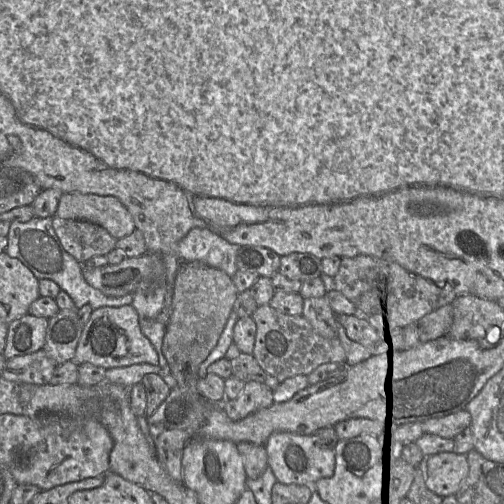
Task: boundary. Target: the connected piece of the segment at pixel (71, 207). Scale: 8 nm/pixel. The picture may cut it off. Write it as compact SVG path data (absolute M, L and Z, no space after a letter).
M64 193L59 200L55 216L95 223L116 239L128 236L136 229L131 213L115 196Z

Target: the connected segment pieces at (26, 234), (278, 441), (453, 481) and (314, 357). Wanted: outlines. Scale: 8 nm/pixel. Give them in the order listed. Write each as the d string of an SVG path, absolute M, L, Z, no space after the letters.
M34 217L27 222L12 222L7 235L5 252L18 258L32 273L40 279L56 282L61 290L69 294L77 308L89 304L93 310L100 307L119 307L133 303L133 293L121 297L110 297L87 283L83 276L83 265L71 256L62 246L53 229L53 217Z
M276 432L267 439L264 447L267 453L267 464L280 483L313 487L319 479L333 476L335 452L319 444L313 435Z
M449 452L427 458L427 487L442 497L456 495L469 473L467 455Z
M260 305L252 318L257 325L252 355L260 367L279 383L298 375L308 376L323 364L345 364L346 355L338 335L335 338L323 337L302 315L287 315L270 305Z

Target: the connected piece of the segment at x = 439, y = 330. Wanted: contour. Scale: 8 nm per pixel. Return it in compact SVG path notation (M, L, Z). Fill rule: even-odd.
M451 304L427 314L403 330L403 349L411 349L447 335L452 321L453 308Z

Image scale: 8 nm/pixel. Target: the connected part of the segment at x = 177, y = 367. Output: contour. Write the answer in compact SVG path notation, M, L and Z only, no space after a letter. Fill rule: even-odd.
M198 262L180 266L175 277L172 312L162 350L171 374L185 394L200 396L197 391L199 367L217 345L238 294L233 278L223 270Z

